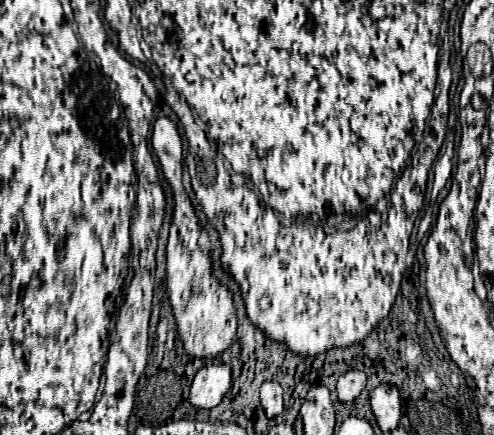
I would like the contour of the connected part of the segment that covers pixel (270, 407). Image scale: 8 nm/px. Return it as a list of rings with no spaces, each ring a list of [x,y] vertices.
[[[265,381],[261,385],[261,405],[269,419],[283,411],[283,391],[277,381]]]

